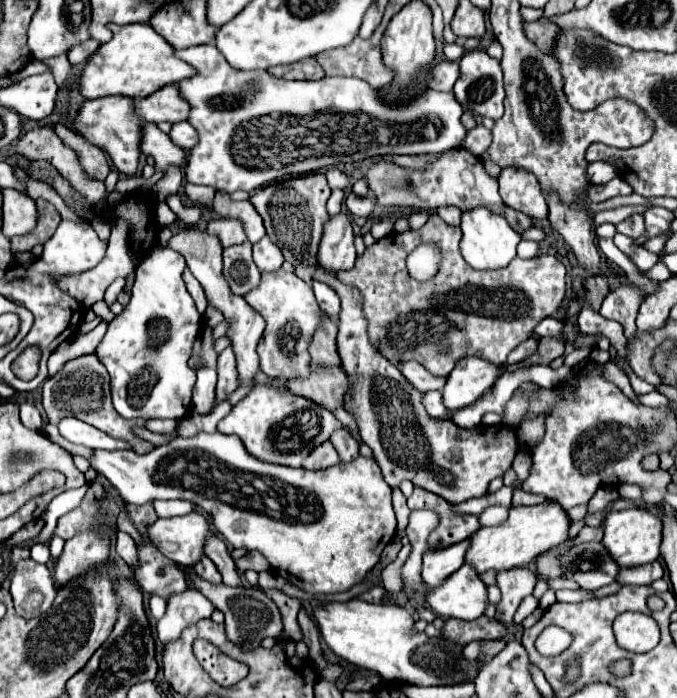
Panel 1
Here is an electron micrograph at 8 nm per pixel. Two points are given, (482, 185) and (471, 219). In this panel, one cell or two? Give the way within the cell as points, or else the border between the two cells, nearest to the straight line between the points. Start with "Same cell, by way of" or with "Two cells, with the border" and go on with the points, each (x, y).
Two cells, with the border (463, 211), (473, 210), (480, 206), (486, 207), (495, 213), (501, 214), (516, 232), (521, 233)

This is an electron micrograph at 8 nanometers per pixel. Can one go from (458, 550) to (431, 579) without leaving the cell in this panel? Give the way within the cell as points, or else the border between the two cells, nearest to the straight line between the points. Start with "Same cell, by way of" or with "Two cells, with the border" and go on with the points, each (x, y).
Same cell, by way of (441, 562)

